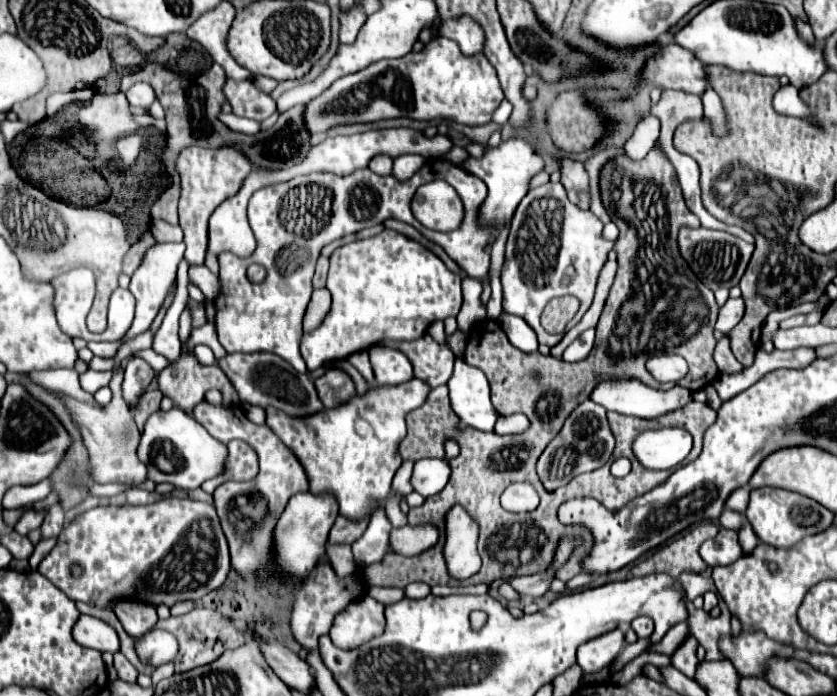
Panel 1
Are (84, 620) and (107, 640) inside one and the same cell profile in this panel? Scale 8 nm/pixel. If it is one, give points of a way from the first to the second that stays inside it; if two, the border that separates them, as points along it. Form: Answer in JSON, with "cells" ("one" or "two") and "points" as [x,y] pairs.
{"cells":"one","points":[[96,630]]}

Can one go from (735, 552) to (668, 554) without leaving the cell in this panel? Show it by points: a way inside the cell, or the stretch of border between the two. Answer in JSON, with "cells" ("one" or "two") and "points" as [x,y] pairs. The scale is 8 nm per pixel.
{"cells":"two","points":[[708,566],[706,561],[701,559],[699,549],[706,540],[717,536],[719,526]]}

